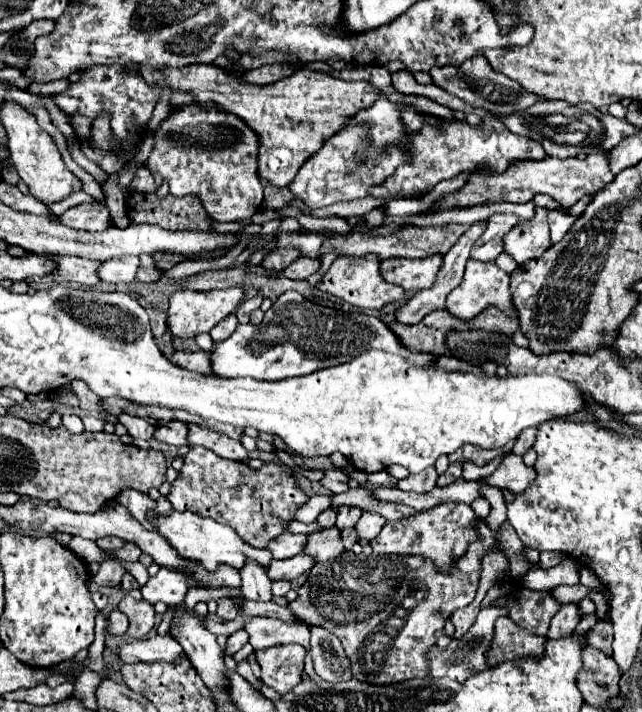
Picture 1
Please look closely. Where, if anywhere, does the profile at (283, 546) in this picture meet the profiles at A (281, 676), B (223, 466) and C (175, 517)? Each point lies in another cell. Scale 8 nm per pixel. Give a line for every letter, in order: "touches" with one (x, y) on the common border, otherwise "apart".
A: apart
B: touches (274, 538)
C: touches (270, 552)

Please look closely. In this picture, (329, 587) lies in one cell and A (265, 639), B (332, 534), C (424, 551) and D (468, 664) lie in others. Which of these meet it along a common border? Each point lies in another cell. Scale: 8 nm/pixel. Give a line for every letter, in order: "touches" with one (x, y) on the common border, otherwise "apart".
A: touches (303, 621)
B: touches (329, 560)
C: touches (429, 559)
D: touches (426, 659)

